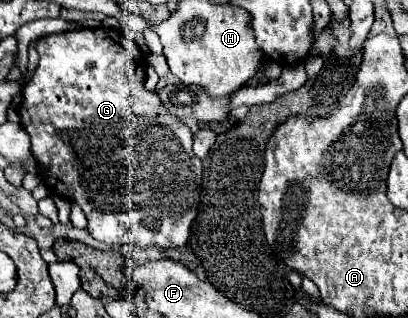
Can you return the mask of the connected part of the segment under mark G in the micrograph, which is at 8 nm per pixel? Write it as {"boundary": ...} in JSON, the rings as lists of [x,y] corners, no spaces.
{"boundary":[[[85,28],[85,30],[71,30],[71,32],[61,32],[61,34],[49,34],[37,42],[37,52],[39,52],[39,64],[33,72],[33,76],[27,78],[21,90],[21,104],[17,106],[17,114],[21,116],[21,126],[23,130],[31,136],[31,154],[39,164],[39,174],[43,178],[43,184],[47,190],[53,194],[67,198],[85,212],[89,220],[89,234],[95,240],[101,240],[105,244],[121,248],[123,244],[133,244],[137,248],[147,248],[147,246],[157,246],[157,248],[177,248],[185,246],[189,240],[191,224],[195,220],[197,208],[199,208],[199,190],[201,190],[201,176],[203,176],[203,166],[201,160],[193,154],[191,144],[193,136],[189,128],[175,116],[167,112],[163,102],[157,98],[157,94],[151,94],[145,90],[145,58],[141,48],[129,40],[121,28]]]}

